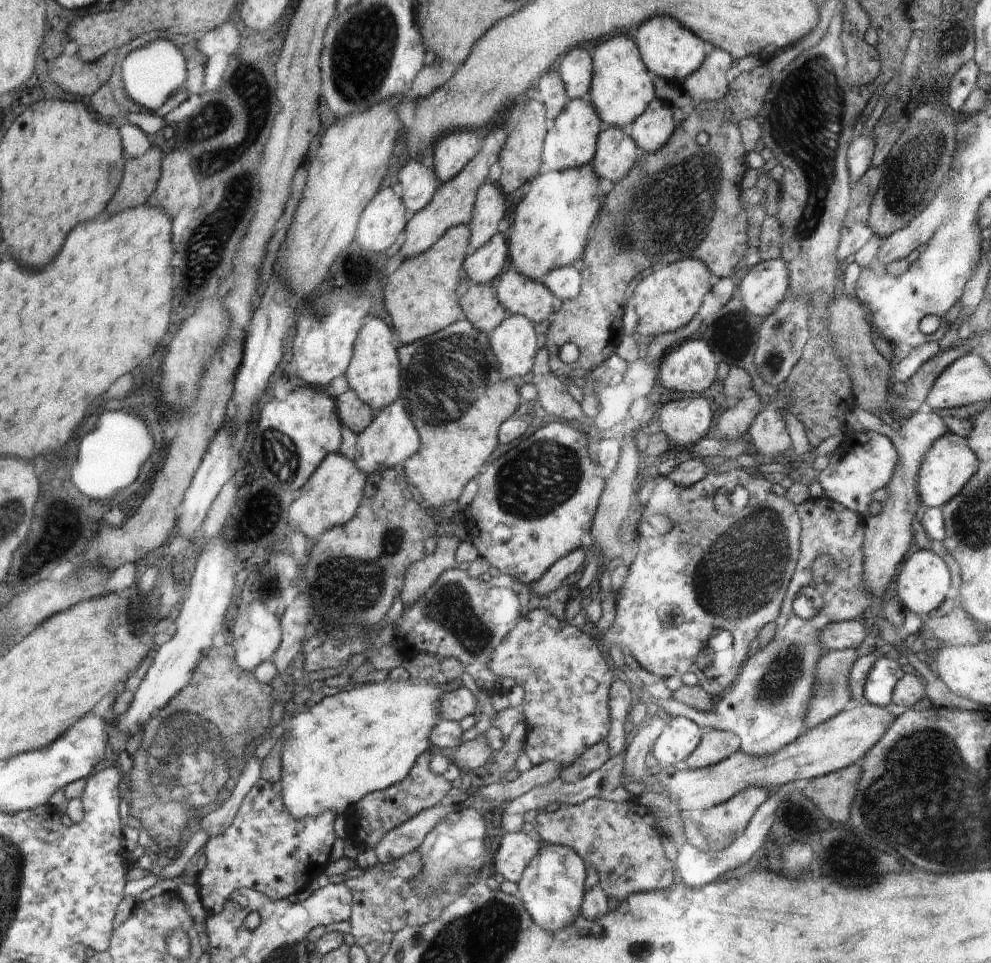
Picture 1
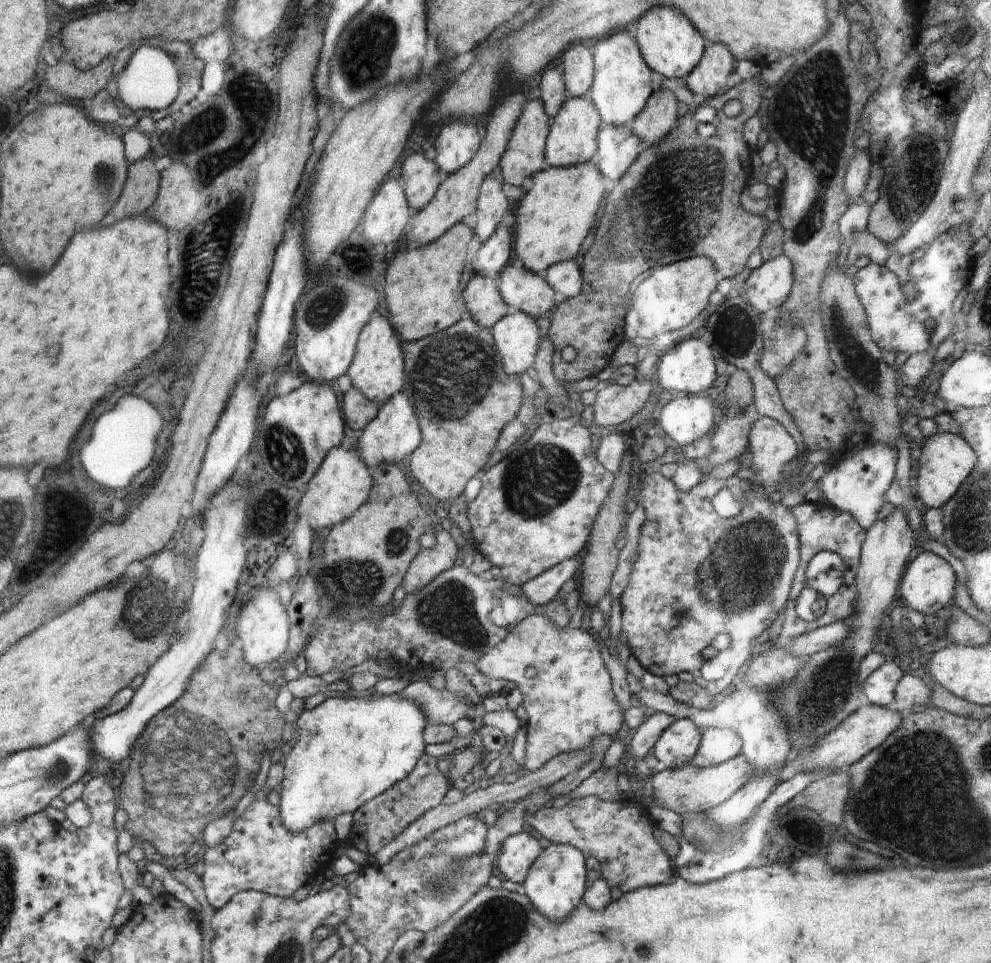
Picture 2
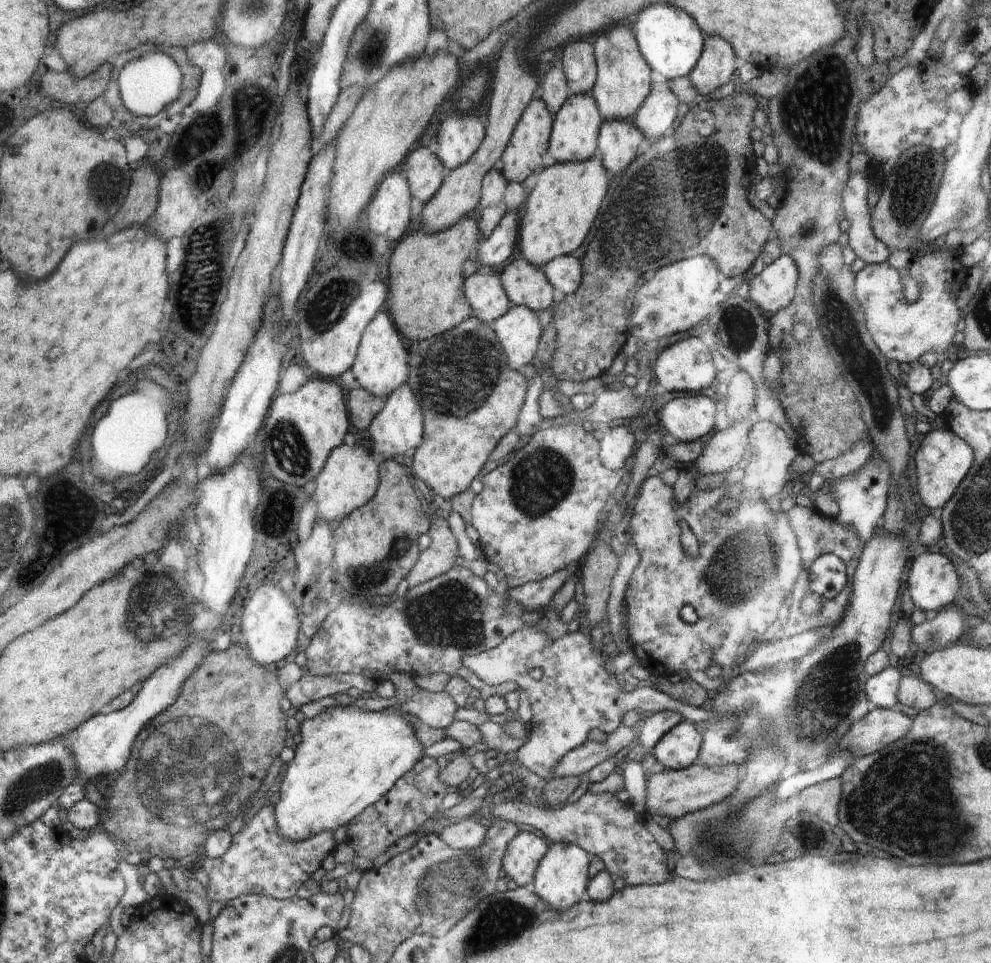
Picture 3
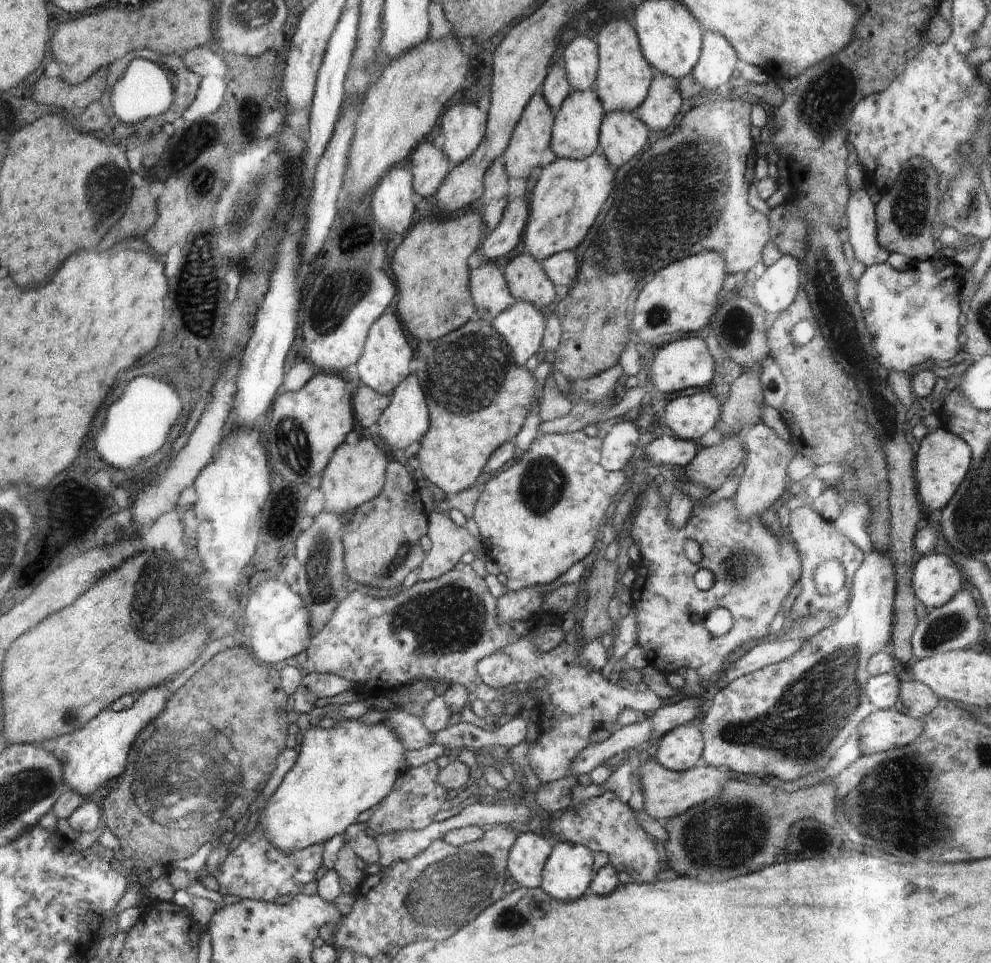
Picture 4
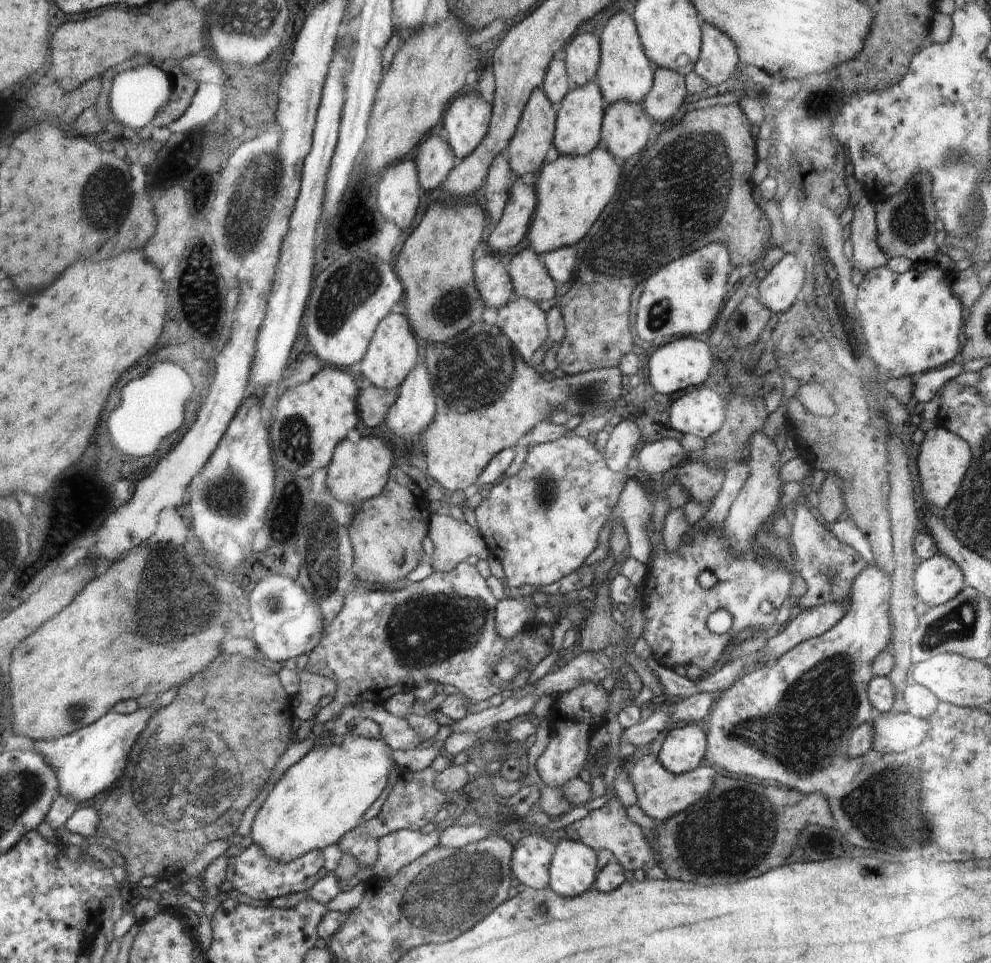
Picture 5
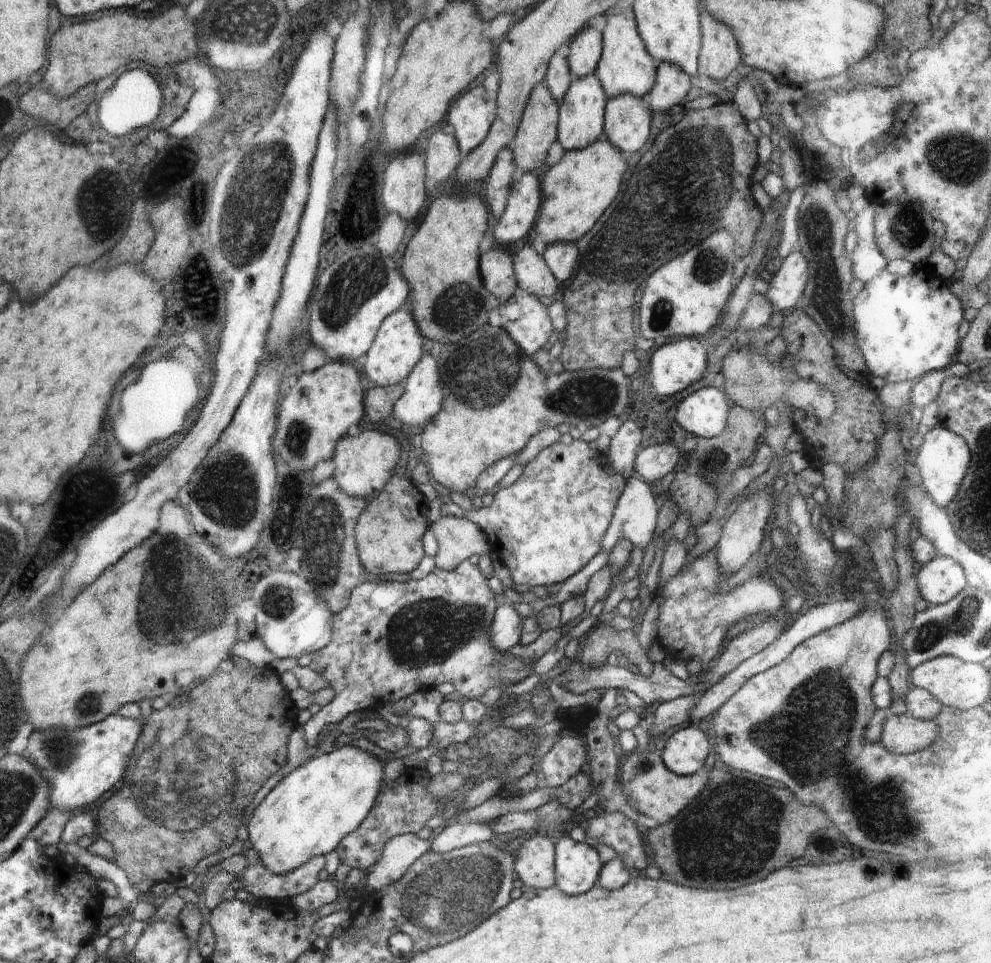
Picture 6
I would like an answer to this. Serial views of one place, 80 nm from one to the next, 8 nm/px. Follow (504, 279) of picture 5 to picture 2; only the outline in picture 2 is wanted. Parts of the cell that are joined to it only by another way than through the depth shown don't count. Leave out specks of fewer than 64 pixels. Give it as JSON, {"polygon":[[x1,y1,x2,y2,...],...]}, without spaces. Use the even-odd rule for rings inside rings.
{"polygon":[[475,274,464,287,470,318,488,329,498,324,511,311,501,292,498,292,498,286,501,286,501,282,496,277]]}

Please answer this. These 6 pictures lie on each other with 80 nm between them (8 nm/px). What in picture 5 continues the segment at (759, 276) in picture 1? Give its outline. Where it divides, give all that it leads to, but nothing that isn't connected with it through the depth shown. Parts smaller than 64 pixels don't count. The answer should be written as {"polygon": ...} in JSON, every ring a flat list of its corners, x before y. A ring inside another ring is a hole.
{"polygon":[[786,253,768,272,768,275,762,279,759,288,758,300,768,307,771,312,785,313,800,298,801,289,804,287,804,273,800,273,800,262,794,254]]}

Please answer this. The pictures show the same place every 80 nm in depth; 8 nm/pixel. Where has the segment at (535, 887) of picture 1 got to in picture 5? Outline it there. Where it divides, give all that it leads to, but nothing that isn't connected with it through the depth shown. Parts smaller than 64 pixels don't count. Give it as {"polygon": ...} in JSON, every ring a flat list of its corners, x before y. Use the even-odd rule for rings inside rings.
{"polygon":[[560,839,550,868,550,888,574,898,596,886,599,877,598,850,574,839]]}

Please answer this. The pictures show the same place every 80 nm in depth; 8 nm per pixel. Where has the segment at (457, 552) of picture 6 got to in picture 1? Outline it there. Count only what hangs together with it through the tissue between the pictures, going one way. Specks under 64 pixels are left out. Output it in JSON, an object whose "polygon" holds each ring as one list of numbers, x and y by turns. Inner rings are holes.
{"polygon":[[441,533,437,537,436,550,408,568,407,582,401,594,404,609,408,605,414,604,437,579,437,576,440,576,440,573,454,566,455,552,460,543,458,537]]}

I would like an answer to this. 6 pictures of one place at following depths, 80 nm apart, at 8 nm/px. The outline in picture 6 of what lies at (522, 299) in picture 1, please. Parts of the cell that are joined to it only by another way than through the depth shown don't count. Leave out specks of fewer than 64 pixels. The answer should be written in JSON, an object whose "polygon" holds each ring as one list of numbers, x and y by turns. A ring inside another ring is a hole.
{"polygon":[[532,244,520,245,515,258,515,274,519,287,530,294,552,296,558,288,558,282,546,259,540,255]]}

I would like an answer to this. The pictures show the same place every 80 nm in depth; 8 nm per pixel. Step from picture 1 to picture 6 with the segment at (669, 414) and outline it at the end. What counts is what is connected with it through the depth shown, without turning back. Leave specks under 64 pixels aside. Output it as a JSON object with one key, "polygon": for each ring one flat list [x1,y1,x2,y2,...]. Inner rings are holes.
{"polygon":[[701,384,680,402,675,422,696,438,711,439,724,432,731,407,723,389]]}

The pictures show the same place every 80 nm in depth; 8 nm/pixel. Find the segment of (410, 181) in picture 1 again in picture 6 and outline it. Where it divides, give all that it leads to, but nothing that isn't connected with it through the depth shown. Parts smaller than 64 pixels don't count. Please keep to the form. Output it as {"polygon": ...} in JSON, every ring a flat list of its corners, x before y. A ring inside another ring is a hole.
{"polygon":[[437,129,431,134,424,150,427,177,442,182,458,169,462,154,457,138,444,129]]}

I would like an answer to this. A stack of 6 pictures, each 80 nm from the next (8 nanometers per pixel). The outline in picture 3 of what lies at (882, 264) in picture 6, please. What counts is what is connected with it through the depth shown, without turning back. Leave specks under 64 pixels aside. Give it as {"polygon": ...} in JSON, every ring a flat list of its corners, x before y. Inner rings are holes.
{"polygon":[[862,173,850,174,843,188,843,209,850,221,848,230,849,246,868,264,886,263,890,249,876,238,871,227,871,211,868,210,868,182]]}

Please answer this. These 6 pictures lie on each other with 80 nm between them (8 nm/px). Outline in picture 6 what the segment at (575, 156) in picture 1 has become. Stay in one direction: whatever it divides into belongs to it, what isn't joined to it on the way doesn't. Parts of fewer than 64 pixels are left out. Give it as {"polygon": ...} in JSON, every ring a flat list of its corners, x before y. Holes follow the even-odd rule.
{"polygon":[[595,74,574,78,560,105,559,139,566,151,582,150,600,138,605,126,606,90]]}

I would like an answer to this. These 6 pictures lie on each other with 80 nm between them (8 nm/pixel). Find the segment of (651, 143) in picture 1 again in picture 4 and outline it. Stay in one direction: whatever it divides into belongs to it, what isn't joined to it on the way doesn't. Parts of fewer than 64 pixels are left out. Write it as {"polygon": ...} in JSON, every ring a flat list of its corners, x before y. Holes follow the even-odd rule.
{"polygon":[[658,73,647,100,636,110,636,114,641,121,644,121,656,133,658,130,668,128,682,104,682,97,678,89,679,79]]}

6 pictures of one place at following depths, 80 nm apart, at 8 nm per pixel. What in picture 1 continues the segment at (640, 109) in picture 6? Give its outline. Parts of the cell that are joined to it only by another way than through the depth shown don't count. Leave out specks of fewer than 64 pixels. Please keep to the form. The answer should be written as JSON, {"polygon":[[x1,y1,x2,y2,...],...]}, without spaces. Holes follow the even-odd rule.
{"polygon":[[606,126,598,138,592,166,600,178,613,183,630,174,636,163,638,146,627,130]]}

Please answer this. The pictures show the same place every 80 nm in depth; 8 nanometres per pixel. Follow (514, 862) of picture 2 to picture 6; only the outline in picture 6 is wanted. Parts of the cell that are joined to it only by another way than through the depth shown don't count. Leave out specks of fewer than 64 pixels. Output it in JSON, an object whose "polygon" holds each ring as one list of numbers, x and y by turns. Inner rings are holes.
{"polygon":[[540,832,528,833,528,838,516,852,516,872,520,880,532,889,550,889,557,882,554,878,554,844]]}

